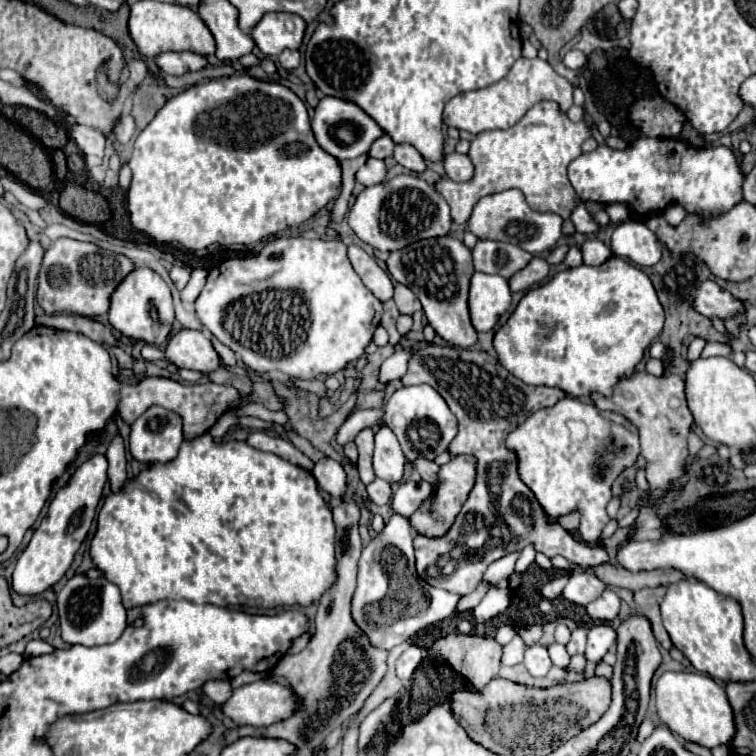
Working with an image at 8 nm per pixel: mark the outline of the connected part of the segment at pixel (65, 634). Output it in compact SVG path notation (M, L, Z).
M81 574L73 576L57 594L57 608L59 608L59 624L61 624L61 638L65 644L81 644L81 646L99 646L115 642L123 628L127 626L125 608L121 604L119 588L103 578L89 580Z

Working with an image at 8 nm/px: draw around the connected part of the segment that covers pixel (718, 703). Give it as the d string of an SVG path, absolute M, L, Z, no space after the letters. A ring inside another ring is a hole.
M663 672L655 684L655 706L659 718L681 738L707 748L719 744L731 746L731 732L735 732L735 724L731 724L731 706L727 704L723 688L711 676L699 672Z

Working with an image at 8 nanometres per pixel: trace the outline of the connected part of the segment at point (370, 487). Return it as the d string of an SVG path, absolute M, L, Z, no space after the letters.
M375 478L371 484L367 484L367 492L369 492L369 498L377 504L377 506L383 506L383 504L389 504L391 500L391 484L381 480L381 478Z

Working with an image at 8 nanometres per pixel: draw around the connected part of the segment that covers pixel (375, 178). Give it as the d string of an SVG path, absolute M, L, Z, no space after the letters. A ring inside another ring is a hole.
M369 158L367 164L359 168L357 182L361 182L363 186L375 186L375 184L379 184L379 182L385 180L385 174L387 174L385 162L377 160L377 158Z

